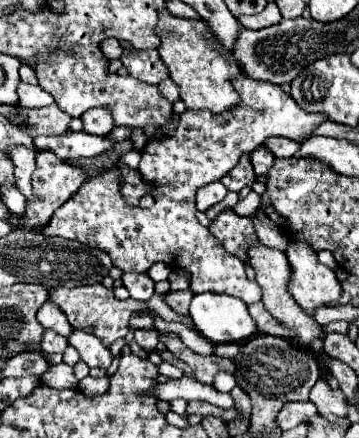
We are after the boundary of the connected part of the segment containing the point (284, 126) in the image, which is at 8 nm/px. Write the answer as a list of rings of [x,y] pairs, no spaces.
[[[246,76],[234,80],[242,104],[230,112],[194,112],[186,110],[180,116],[174,136],[146,146],[142,152],[140,168],[150,168],[150,176],[144,174],[156,186],[156,204],[148,208],[130,208],[118,192],[118,172],[110,168],[106,174],[92,178],[66,202],[46,228],[36,228],[42,236],[60,236],[96,246],[112,258],[112,262],[124,272],[148,272],[156,262],[168,266],[180,266],[190,272],[190,290],[200,292],[224,292],[244,300],[246,304],[260,302],[262,294],[254,280],[246,278],[244,264],[228,254],[224,246],[196,220],[196,190],[210,182],[220,180],[230,172],[238,158],[258,148],[270,136],[284,136],[296,142],[310,138],[314,126],[326,120],[324,114],[304,112],[290,94],[270,82],[258,82]]]

